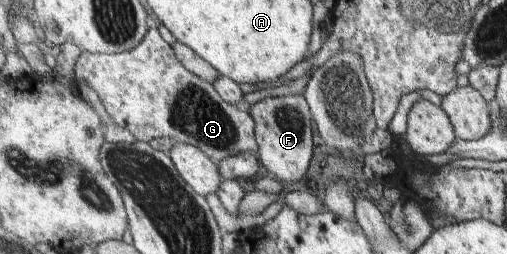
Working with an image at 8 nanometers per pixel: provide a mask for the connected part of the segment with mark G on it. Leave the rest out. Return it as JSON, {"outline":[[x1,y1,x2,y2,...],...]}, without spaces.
{"outline":[[151,25,148,34,133,50,111,54,82,50,75,63,75,82,88,82,113,122,126,128,137,140,147,143,153,138,163,138,168,143,192,144,217,164,246,152,259,158,256,120,251,112,231,104,214,83,185,68,157,27]]}

